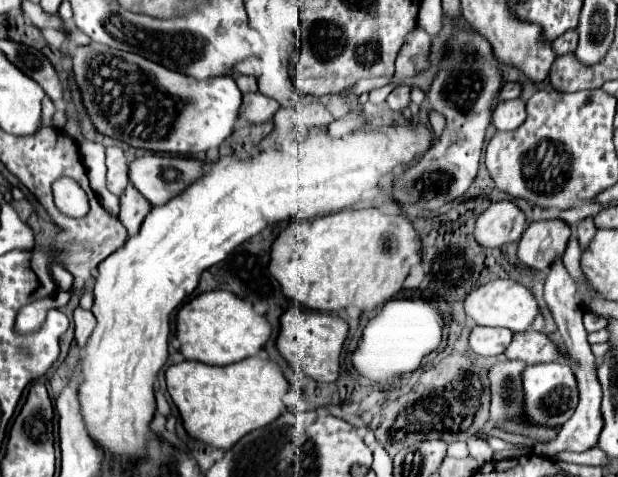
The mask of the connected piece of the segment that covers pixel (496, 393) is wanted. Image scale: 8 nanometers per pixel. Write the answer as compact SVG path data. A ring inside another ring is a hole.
M501 361L489 369L489 383L491 383L489 421L507 433L525 435L539 443L547 443L547 441L555 439L559 427L555 427L555 431L543 431L543 427L535 427L535 423L531 423L531 427L519 427L519 411L523 411L523 385L521 385L523 383L523 377L521 377L523 367L527 367L523 361Z

